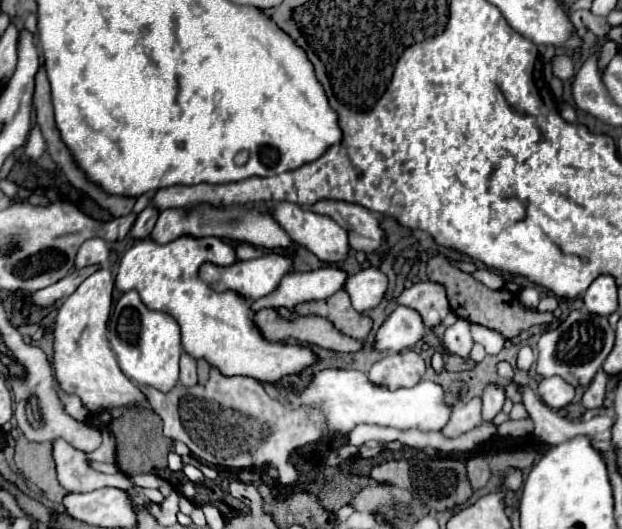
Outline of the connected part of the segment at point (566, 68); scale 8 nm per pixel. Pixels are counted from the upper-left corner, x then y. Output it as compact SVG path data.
M558 55L558 57L554 57L554 61L552 61L552 71L554 71L554 75L556 75L558 79L562 79L562 81L572 81L572 77L574 77L574 63L572 63L572 59L566 57L566 55Z

